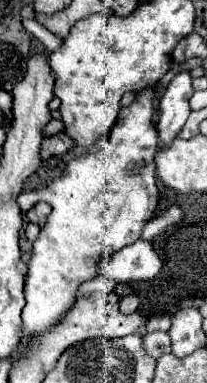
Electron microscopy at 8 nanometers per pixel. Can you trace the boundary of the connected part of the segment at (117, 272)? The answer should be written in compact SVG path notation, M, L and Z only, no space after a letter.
M136 240L134 244L118 250L114 256L100 264L100 272L116 284L152 280L160 272L160 268L162 260L146 240Z

